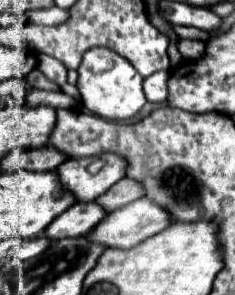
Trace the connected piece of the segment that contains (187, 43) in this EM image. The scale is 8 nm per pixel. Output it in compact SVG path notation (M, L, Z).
M180 40L178 42L178 52L182 54L184 60L200 58L204 54L204 42L202 40Z

